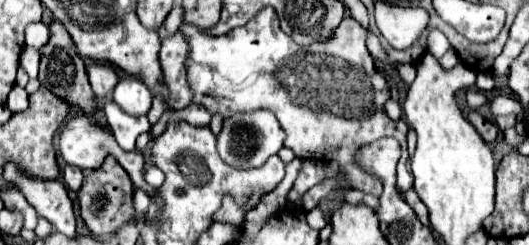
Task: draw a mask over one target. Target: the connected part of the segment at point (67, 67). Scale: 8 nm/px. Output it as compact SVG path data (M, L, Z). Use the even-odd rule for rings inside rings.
M53 19L53 23L49 25L49 33L51 33L51 37L49 37L47 45L43 45L39 49L41 51L41 67L39 67L41 85L49 87L49 91L53 91L55 95L61 95L63 99L67 99L73 105L73 109L83 109L85 113L93 113L97 109L95 95L93 95L89 79L87 79L85 63L79 57L71 35L63 27L63 23L59 23L57 19Z

